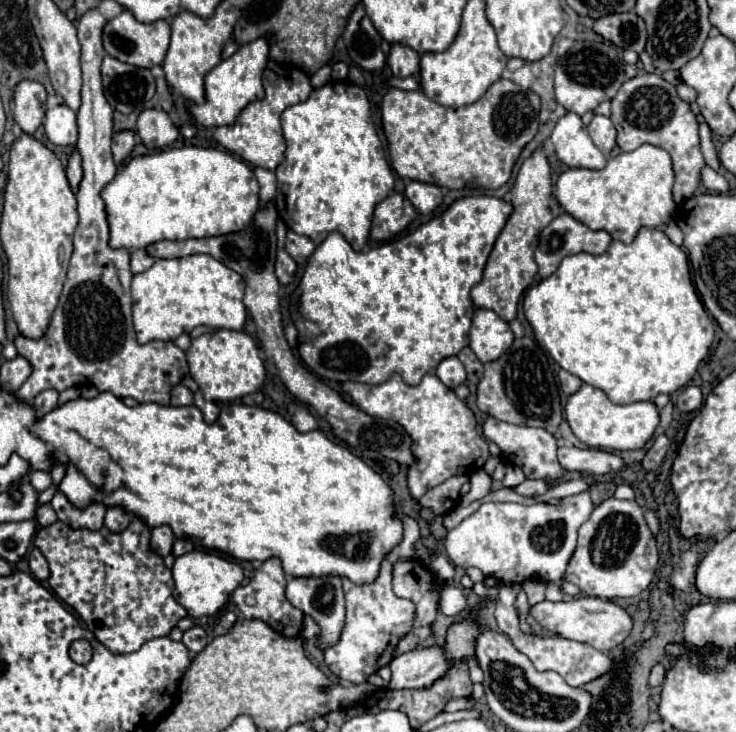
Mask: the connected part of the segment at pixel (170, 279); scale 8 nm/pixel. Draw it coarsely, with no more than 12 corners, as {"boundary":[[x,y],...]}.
{"boundary":[[210,255],[134,275],[138,343],[242,329],[244,279]]}

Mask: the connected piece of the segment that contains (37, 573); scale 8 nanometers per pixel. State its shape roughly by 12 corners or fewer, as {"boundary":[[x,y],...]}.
{"boundary":[[38,549],[30,553],[30,571],[36,579],[50,577],[48,563]]}

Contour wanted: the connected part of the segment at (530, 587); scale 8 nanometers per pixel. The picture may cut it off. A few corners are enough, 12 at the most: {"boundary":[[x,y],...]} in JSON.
{"boundary":[[528,579],[522,583],[528,605],[544,601],[546,583],[536,579]]}

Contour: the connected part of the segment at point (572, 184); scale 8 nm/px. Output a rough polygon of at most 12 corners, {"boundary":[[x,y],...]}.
{"boundary":[[652,145],[568,169],[554,199],[632,243],[674,221],[670,155]]}

